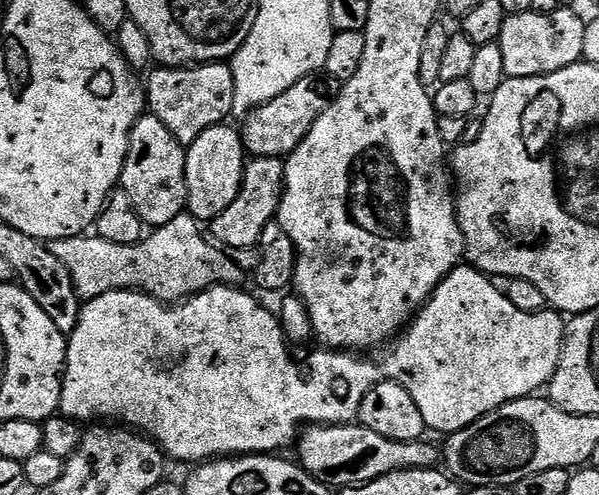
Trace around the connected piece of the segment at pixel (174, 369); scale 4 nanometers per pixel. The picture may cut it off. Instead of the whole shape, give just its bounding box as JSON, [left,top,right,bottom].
[60,264,566,464]

